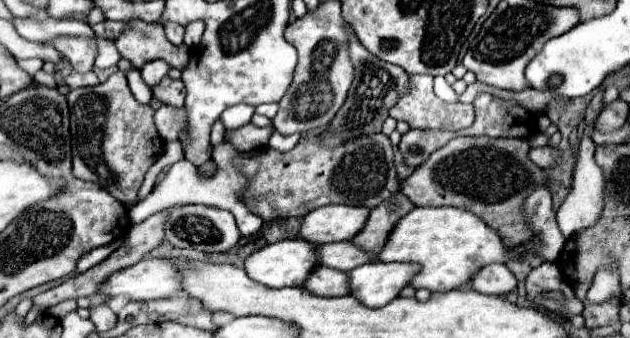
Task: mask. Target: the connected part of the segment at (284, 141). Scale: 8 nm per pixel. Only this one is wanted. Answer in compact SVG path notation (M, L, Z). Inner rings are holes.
M275 130L273 136L271 136L271 140L269 140L269 146L275 148L275 150L279 150L279 152L287 152L287 150L291 150L291 148L299 142L299 138L301 138L301 134L283 136L283 134L279 134L279 132Z

